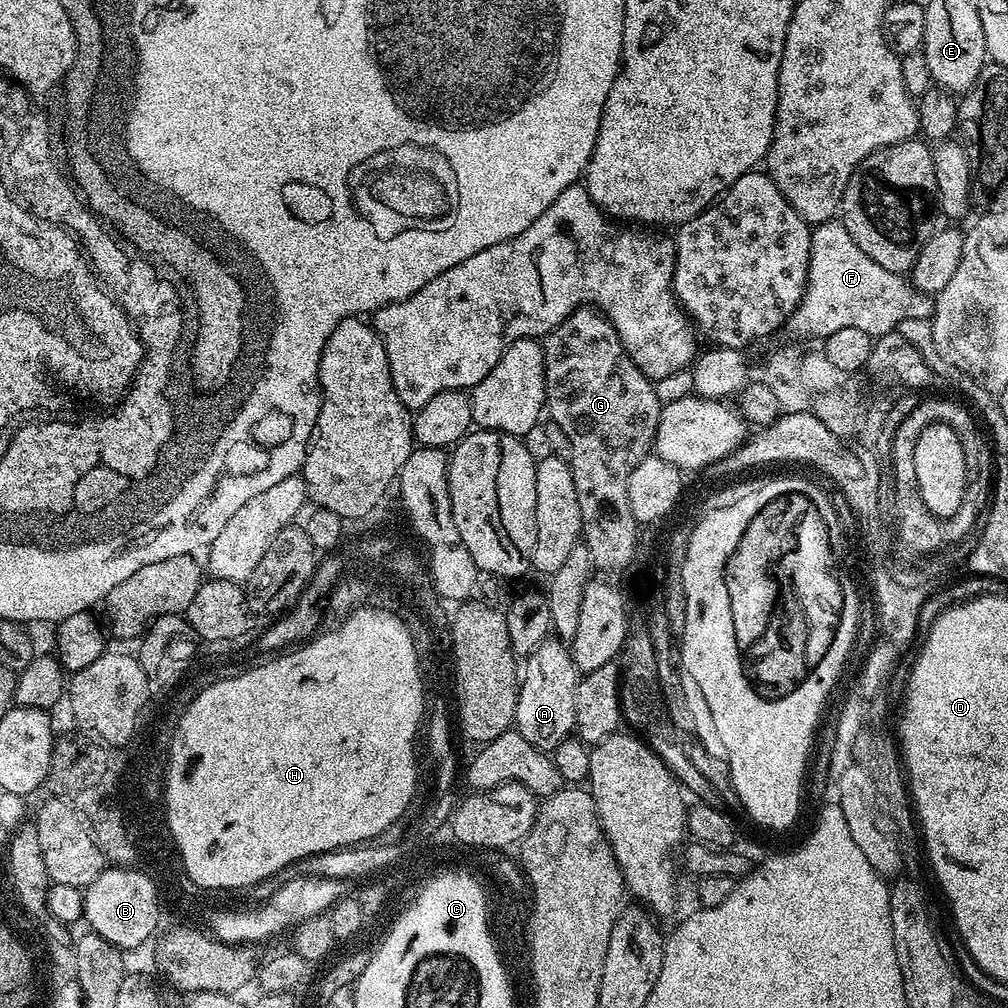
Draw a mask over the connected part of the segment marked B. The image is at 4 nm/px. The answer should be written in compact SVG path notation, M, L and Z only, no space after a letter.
M108 866L102 874L98 874L98 878L94 878L94 882L89 888L83 889L84 893L84 920L86 921L87 927L91 931L95 932L96 935L103 938L103 940L109 940L111 944L121 950L131 950L136 946L139 946L144 941L144 936L148 935L149 928L152 928L153 920L156 918L156 908L155 908L155 896L153 895L152 885L149 884L148 880L145 880L145 871L136 870L136 872L130 872L134 870L129 870L124 866Z

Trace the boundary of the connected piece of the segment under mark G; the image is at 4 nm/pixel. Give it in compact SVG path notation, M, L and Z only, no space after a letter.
M585 306L574 310L565 318L559 326L552 329L542 340L544 346L544 381L546 390L544 398L546 401L546 412L550 417L551 423L557 424L566 432L567 438L573 446L573 458L570 461L572 473L574 474L574 490L578 490L578 510L582 510L582 544L583 547L590 550L593 567L602 574L612 574L608 572L629 571L629 556L632 555L632 521L634 521L633 512L630 510L630 474L634 474L634 466L642 462L653 451L653 444L656 440L656 431L659 426L659 416L662 403L656 393L656 385L648 379L642 370L630 358L630 354L622 346L622 338L618 338L618 330L614 330L611 320L603 312L591 307Z

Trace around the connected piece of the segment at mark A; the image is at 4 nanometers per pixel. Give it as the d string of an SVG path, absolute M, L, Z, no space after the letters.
M549 638L543 640L522 664L522 675L520 676L520 697L516 707L515 731L526 738L535 748L541 748L542 751L551 753L553 749L559 747L564 740L573 735L576 727L576 715L574 714L574 694L580 685L581 673L576 671L572 661L572 653L569 645L559 638Z

